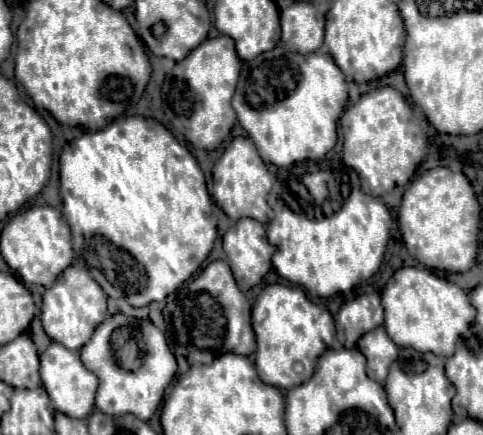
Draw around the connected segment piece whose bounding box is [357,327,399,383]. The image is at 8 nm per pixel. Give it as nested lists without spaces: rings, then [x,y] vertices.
[[[377,327],[373,331],[367,331],[357,341],[357,349],[367,357],[367,375],[371,375],[371,379],[383,383],[387,379],[389,365],[399,355],[397,345],[391,343],[391,339],[385,333],[385,329]]]

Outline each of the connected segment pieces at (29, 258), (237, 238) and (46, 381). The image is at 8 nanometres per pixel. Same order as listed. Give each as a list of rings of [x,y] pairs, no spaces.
[[[49,205],[31,207],[15,215],[1,231],[1,255],[11,267],[11,271],[25,283],[35,283],[51,287],[53,281],[65,271],[73,261],[71,229],[61,217],[61,211]]]
[[[239,219],[223,235],[223,249],[237,285],[247,291],[261,283],[271,269],[275,247],[267,241],[265,227],[255,219]]]
[[[51,343],[41,353],[41,381],[49,393],[51,407],[75,419],[85,419],[95,407],[95,393],[97,393],[97,377],[87,371],[79,359],[79,351],[71,351],[61,343]]]

